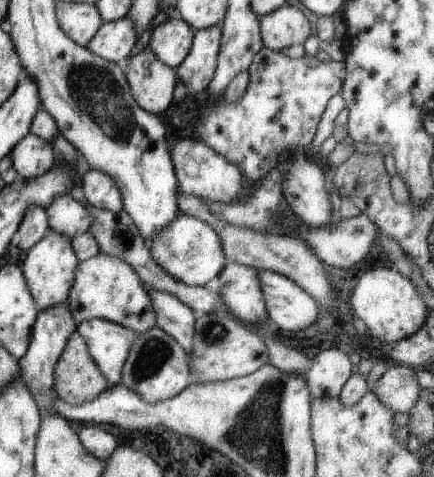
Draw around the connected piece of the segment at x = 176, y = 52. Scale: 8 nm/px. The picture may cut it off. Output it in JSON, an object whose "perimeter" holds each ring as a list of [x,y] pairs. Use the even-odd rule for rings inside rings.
{"perimeter":[[[166,17],[153,25],[148,49],[169,67],[176,68],[187,55],[194,30],[180,17]]]}

